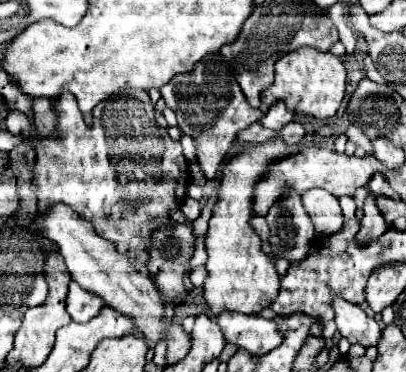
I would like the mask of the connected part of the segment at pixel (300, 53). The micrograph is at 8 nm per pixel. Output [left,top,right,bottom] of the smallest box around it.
[262,47,346,119]

